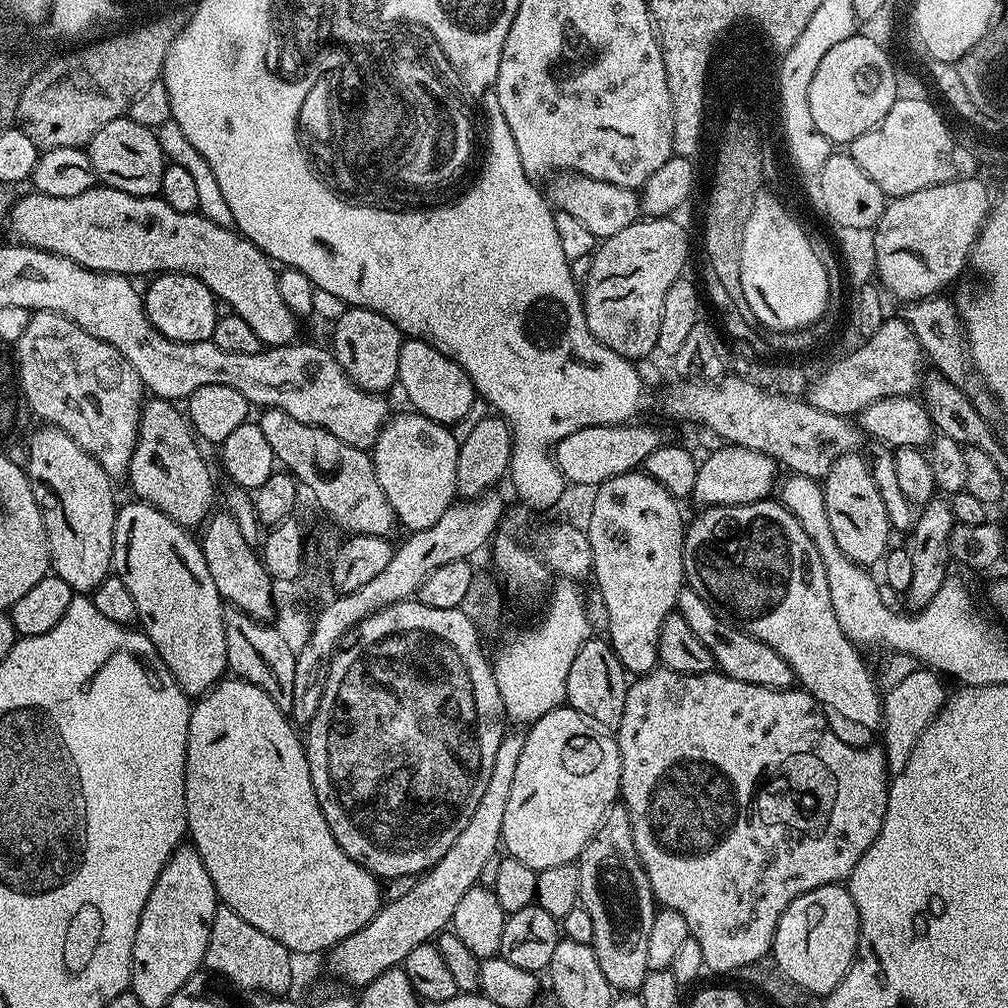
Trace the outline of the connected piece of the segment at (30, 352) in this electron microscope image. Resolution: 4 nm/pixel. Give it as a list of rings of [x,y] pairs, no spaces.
[[[33,311],[26,330],[20,340],[14,344],[14,364],[18,369],[18,387],[23,399],[32,407],[32,412],[45,425],[65,432],[82,450],[93,456],[113,478],[123,477],[130,466],[134,454],[136,435],[140,425],[140,409],[146,396],[146,389],[141,384],[134,366],[106,342],[86,334],[74,321],[57,312]]]

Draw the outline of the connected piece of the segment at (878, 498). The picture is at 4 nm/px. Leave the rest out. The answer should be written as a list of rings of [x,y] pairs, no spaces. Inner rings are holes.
[[[858,452],[840,455],[831,464],[822,487],[830,526],[839,548],[852,561],[872,566],[872,563],[879,563],[883,559],[890,544],[888,538],[892,535],[892,527],[882,496],[874,484],[871,467],[867,459],[860,455]]]

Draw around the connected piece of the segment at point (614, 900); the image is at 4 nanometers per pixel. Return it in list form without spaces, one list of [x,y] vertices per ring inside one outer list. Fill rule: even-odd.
[[[623,803],[609,808],[600,829],[590,838],[578,861],[580,869],[580,904],[594,921],[592,949],[598,954],[598,966],[606,974],[606,982],[617,993],[635,993],[648,977],[646,953],[650,942],[650,926],[658,905],[652,895],[646,870],[636,853],[634,834]]]

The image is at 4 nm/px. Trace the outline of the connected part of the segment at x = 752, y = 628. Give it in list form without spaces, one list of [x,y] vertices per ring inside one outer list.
[[[779,499],[755,500],[753,504],[714,504],[700,510],[700,513],[693,520],[691,517],[684,534],[684,578],[687,587],[694,589],[707,604],[712,605],[717,612],[731,620],[737,628],[743,628],[745,632],[748,632],[754,638],[758,638],[762,642],[766,642],[774,650],[778,650],[778,654],[782,654],[782,658],[786,658],[786,662],[798,681],[799,687],[803,691],[809,692],[816,699],[817,704],[823,706],[829,713],[837,712],[842,719],[849,720],[850,723],[857,724],[860,728],[879,729],[881,727],[884,718],[884,706],[877,677],[874,674],[872,677],[872,672],[868,669],[867,662],[860,657],[861,649],[853,644],[852,640],[842,632],[842,628],[838,624],[833,603],[830,602],[826,569],[814,542],[810,540],[810,536],[806,534],[806,530],[802,528],[798,518],[791,513],[791,510],[785,508]]]

